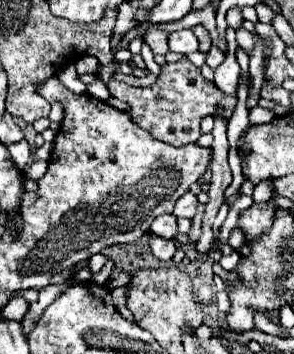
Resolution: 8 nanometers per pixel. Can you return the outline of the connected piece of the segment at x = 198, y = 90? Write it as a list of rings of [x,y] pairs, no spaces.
[[[181,59],[177,63],[165,63],[161,67],[157,81],[151,87],[141,89],[111,77],[107,89],[111,97],[117,97],[129,105],[129,115],[131,121],[135,121],[135,125],[147,129],[155,139],[171,143],[175,147],[181,147],[185,143],[195,143],[201,137],[199,125],[203,117],[219,115],[229,121],[237,107],[237,95],[227,95],[219,91],[211,81],[207,81],[199,73],[199,67],[195,67],[187,59]]]

